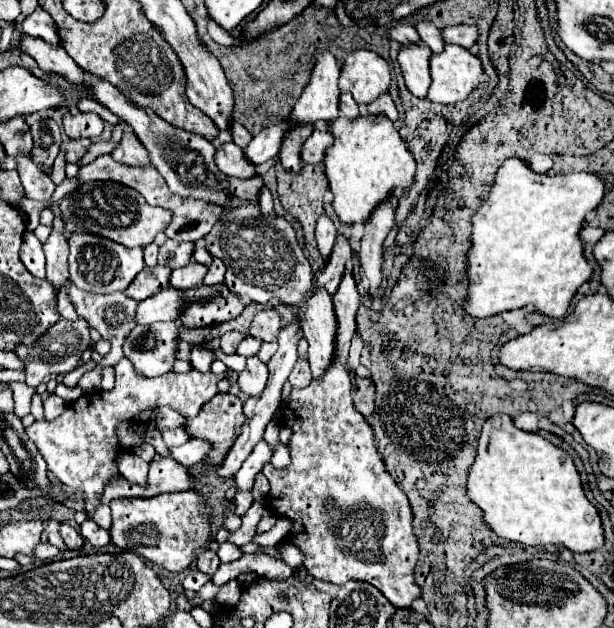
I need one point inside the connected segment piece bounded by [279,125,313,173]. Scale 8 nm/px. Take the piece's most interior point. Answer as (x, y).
(290, 155)

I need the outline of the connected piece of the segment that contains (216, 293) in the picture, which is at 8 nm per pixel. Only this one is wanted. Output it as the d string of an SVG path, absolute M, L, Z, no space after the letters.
M197 285L193 289L175 289L167 287L161 293L155 293L153 297L147 297L137 307L137 323L151 325L157 321L179 321L183 309L197 301L209 301L213 297L221 297L223 287L221 285Z

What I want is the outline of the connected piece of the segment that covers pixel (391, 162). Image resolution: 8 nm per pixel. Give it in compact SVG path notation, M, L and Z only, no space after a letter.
M367 115L351 121L347 117L337 117L331 123L331 133L335 143L325 153L325 173L329 189L335 195L333 207L341 223L363 223L383 201L393 201L397 205L399 197L415 183L417 163L389 119Z

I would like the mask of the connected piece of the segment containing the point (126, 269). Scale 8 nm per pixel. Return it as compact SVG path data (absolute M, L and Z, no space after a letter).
M71 233L69 249L69 277L79 289L89 293L125 291L125 285L129 285L129 281L133 281L133 277L137 277L137 273L145 267L141 247L129 249L105 237L97 237L95 233Z

